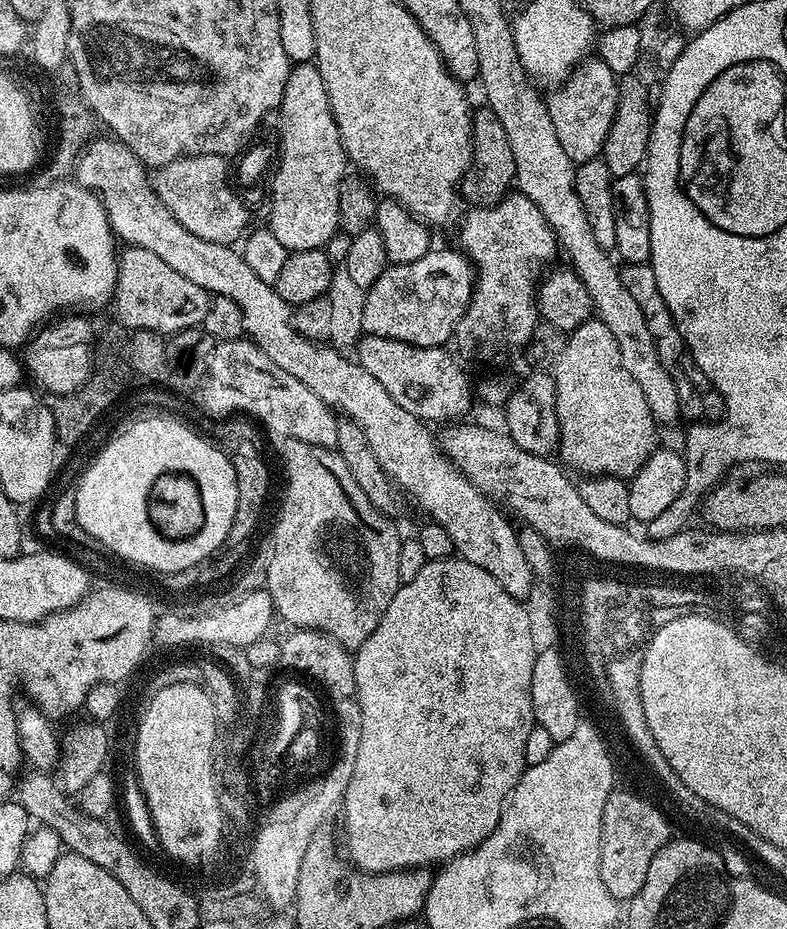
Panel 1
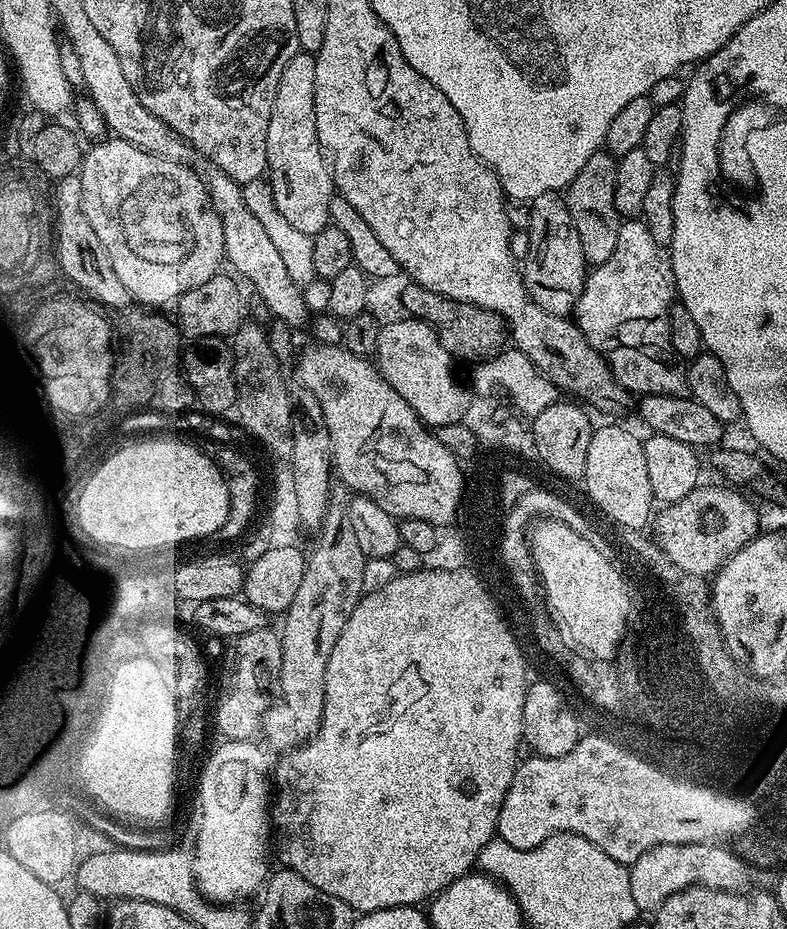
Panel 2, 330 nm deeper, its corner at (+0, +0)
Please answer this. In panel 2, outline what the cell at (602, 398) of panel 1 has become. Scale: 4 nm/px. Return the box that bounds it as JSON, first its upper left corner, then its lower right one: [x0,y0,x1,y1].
[566,150,622,266]

